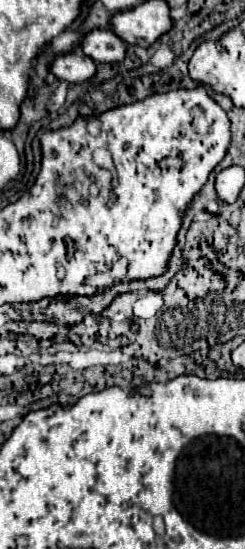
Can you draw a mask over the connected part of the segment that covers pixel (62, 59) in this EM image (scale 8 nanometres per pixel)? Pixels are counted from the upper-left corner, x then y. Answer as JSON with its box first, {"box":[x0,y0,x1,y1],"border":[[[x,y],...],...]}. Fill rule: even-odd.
{"box":[51,50,97,84],"border":[[[81,50],[79,52],[67,52],[67,54],[61,54],[53,60],[51,64],[51,72],[63,80],[63,82],[69,82],[69,84],[83,84],[85,80],[93,78],[95,72],[97,72],[97,66],[95,62],[85,56]]]}

